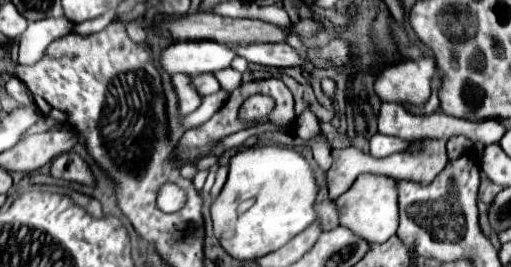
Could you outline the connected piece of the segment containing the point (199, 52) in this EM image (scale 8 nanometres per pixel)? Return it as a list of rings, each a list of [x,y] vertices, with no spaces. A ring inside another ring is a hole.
[[[181,40],[163,50],[161,64],[171,76],[177,72],[197,76],[229,68],[235,56],[233,48],[215,40]]]

